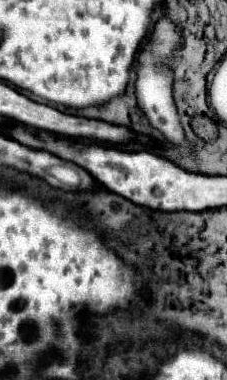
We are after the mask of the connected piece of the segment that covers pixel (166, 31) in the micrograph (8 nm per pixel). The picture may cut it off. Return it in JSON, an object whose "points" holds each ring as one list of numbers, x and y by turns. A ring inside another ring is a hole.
{"points":[[160,18,154,28,154,36,148,44,148,48,140,54,140,64,138,64,138,80,136,80,136,98,138,98,138,108,148,116,150,124,158,128,160,132,166,134,166,138,174,144,184,144,184,130,178,122,178,114,174,108,172,100,172,74,166,66,168,58,172,56,172,50,180,42,180,28,176,28,170,20]]}

